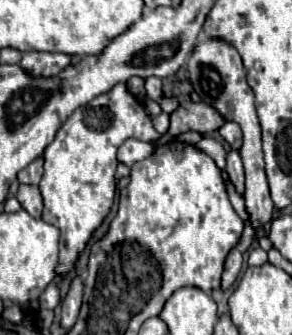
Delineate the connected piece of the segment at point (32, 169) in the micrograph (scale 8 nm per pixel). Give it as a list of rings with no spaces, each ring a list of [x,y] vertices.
[[[37,157],[33,163],[29,163],[23,171],[19,171],[17,179],[19,183],[29,183],[29,185],[37,185],[41,181],[43,175],[43,157]]]

